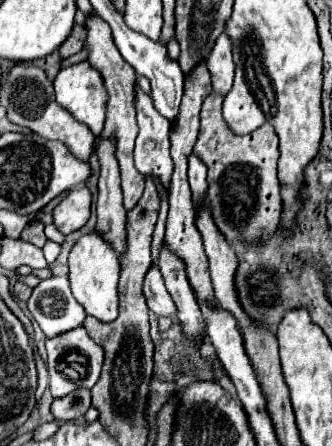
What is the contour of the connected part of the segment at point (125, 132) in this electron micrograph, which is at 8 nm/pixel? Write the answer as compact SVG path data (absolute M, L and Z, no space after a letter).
M91 16L85 22L87 26L87 42L85 48L89 50L89 62L93 68L97 68L105 80L105 88L109 92L109 102L107 102L107 120L105 128L101 132L103 138L113 138L115 140L115 158L119 162L121 170L121 190L123 190L123 206L125 210L135 208L139 202L139 196L143 194L143 182L145 176L141 176L135 166L133 166L133 142L137 136L137 120L135 120L135 70L123 62L123 56L115 48L115 42L111 38L111 28L107 28L107 22L101 20L99 16Z

